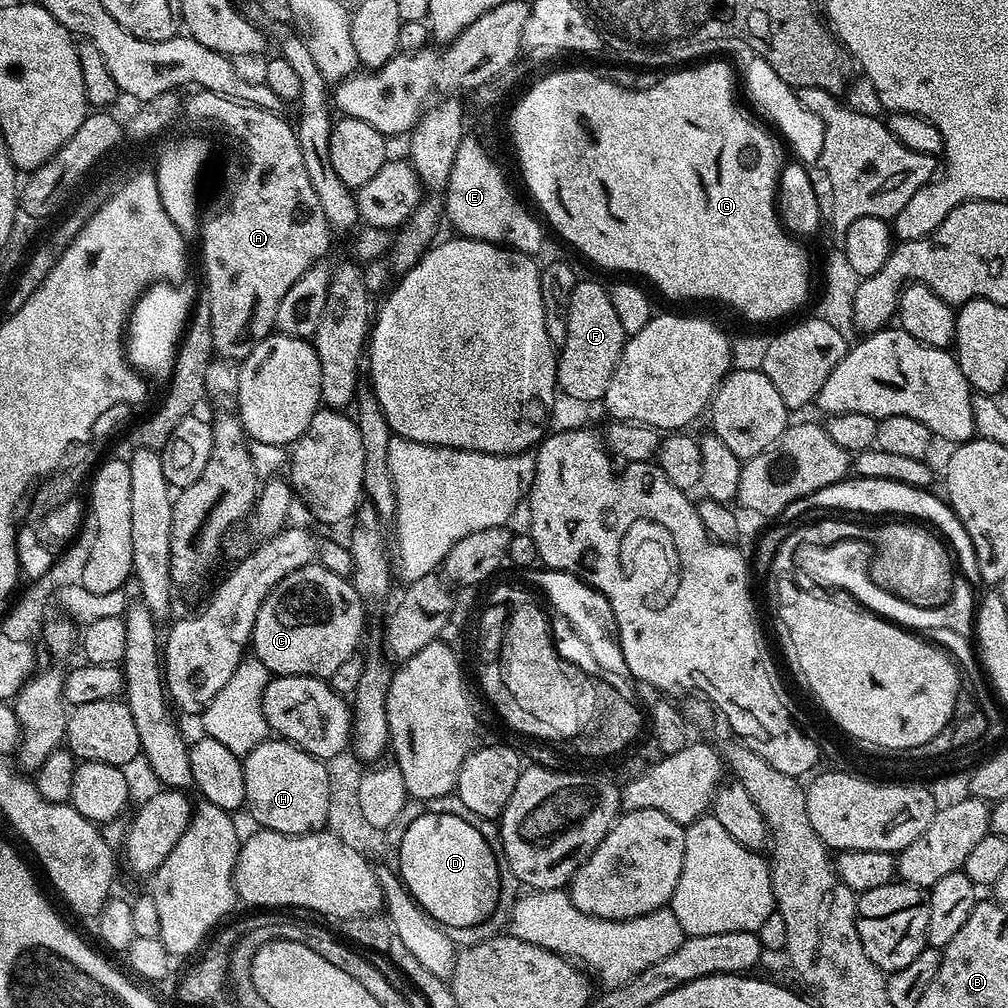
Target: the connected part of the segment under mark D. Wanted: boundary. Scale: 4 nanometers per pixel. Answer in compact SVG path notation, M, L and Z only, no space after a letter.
M454 814L417 815L408 824L404 837L400 840L400 868L398 875L403 880L409 895L419 905L421 911L437 925L445 929L460 927L474 929L497 911L500 899L500 878L496 856L492 853L486 838L470 822L455 817Z

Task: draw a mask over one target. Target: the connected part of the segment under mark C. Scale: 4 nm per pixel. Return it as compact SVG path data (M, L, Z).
M321 566L299 568L294 574L290 574L285 580L275 584L270 595L262 602L254 622L254 630L250 641L251 651L268 667L269 673L276 676L319 676L321 678L331 678L334 670L338 670L338 666L342 666L342 662L346 662L346 658L357 655L359 648L356 647L359 646L360 635L364 632L364 611L366 611L366 605L357 594L351 579L339 577L338 574L331 573L330 570Z

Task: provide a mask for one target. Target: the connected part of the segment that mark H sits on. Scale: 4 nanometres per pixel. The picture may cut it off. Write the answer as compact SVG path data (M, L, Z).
M269 738L259 744L249 756L243 757L244 781L246 782L246 808L252 811L261 829L281 832L287 836L304 836L307 832L321 831L327 822L327 807L330 806L330 783L325 761L306 754L287 740Z

